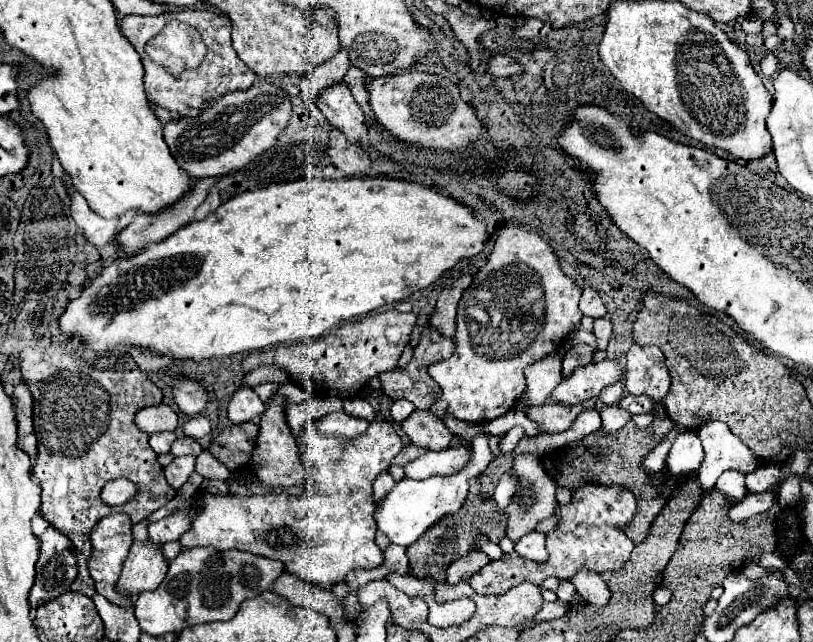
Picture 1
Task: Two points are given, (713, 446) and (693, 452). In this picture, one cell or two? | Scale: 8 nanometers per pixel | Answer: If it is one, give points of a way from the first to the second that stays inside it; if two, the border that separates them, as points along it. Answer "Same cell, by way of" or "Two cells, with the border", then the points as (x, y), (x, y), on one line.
Two cells, with the border (696, 432), (696, 435), (698, 435), (700, 441), (702, 441), (702, 447), (704, 448), (704, 463), (702, 463), (700, 470), (696, 473)

